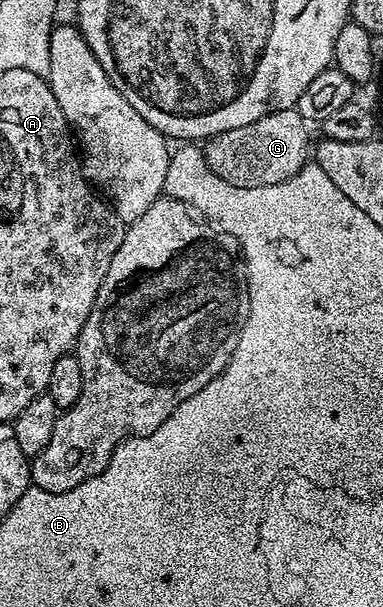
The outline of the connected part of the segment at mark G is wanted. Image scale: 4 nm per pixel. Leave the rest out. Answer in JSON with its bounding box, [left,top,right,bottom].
[204,109,312,188]

